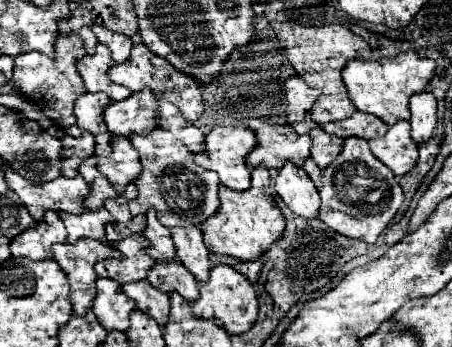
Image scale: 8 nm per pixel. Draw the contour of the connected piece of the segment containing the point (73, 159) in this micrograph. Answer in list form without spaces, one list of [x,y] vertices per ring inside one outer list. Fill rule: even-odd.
[[[82,134],[80,138],[64,136],[62,138],[62,166],[60,174],[66,178],[74,178],[78,174],[78,166],[84,158],[94,154],[94,136]]]

